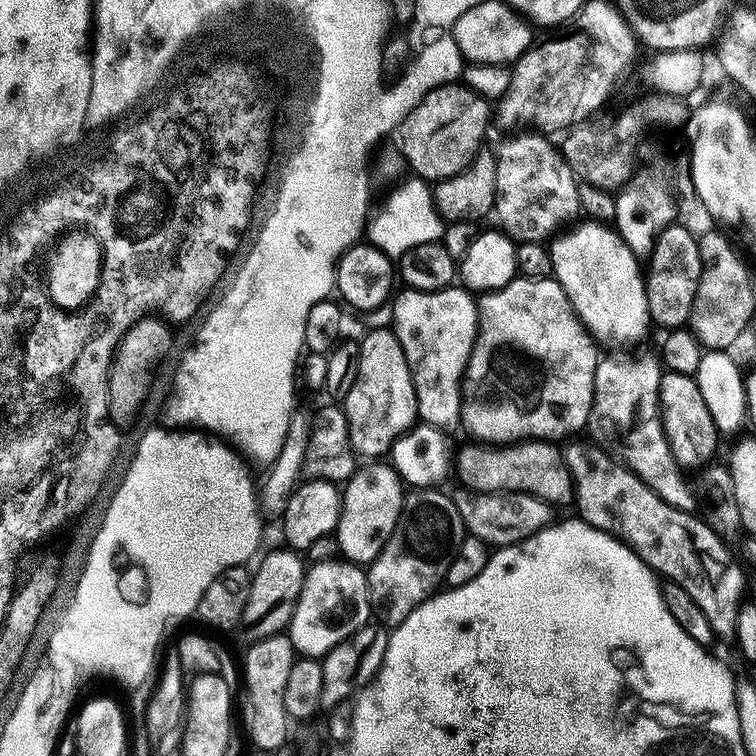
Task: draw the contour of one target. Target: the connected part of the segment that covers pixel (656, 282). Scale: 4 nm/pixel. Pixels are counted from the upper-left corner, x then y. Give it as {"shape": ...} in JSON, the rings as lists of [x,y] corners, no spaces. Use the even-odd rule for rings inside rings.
{"shape":[[[675,222],[662,230],[656,246],[646,262],[646,302],[651,323],[663,330],[683,329],[694,306],[694,294],[698,294],[698,282],[702,274],[700,241],[688,228]]]}

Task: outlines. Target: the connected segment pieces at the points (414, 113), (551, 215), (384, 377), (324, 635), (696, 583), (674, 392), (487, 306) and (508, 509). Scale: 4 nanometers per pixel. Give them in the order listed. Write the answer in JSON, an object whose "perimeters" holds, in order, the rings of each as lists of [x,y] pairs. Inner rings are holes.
{"perimeters":[[[[463,82],[443,84],[424,92],[413,103],[404,123],[395,129],[399,153],[425,182],[439,182],[458,174],[481,151],[484,131],[490,128],[490,104]]],[[[540,134],[513,136],[516,137],[509,142],[508,153],[504,157],[501,155],[498,160],[499,171],[503,173],[496,181],[498,212],[504,215],[504,220],[508,223],[507,235],[513,241],[544,242],[581,215],[580,184],[564,159],[563,151],[548,141],[551,139]],[[504,172],[508,173],[504,176]]],[[[384,326],[366,333],[364,340],[359,341],[359,346],[358,374],[354,378],[354,386],[350,386],[350,394],[342,397],[342,407],[348,419],[348,433],[353,452],[360,458],[380,458],[383,457],[380,456],[383,452],[384,455],[391,453],[392,443],[417,423],[414,382],[410,366],[406,362],[406,354],[402,354],[402,346],[391,327]]],[[[343,558],[317,560],[305,571],[300,597],[292,621],[288,623],[286,635],[301,657],[323,658],[330,649],[338,646],[343,640],[349,640],[362,625],[369,623],[373,612],[372,598],[368,595],[368,573],[361,565]]],[[[572,444],[563,449],[572,475],[574,504],[580,507],[579,519],[623,540],[653,572],[682,586],[698,602],[698,610],[706,614],[713,637],[735,641],[744,572],[728,553],[729,545],[699,515],[670,506],[603,448],[588,444]]],[[[665,371],[660,378],[660,410],[668,445],[681,469],[700,470],[713,463],[718,433],[714,418],[710,418],[710,410],[706,410],[706,402],[702,402],[702,390],[698,390],[695,379]]],[[[526,276],[510,281],[506,286],[496,289],[495,292],[486,292],[478,300],[478,319],[476,322],[476,341],[464,371],[464,383],[460,389],[460,422],[463,431],[468,431],[473,441],[483,442],[489,446],[503,446],[518,444],[526,440],[559,441],[559,436],[568,436],[585,427],[588,415],[592,409],[594,398],[594,370],[598,359],[597,341],[592,339],[578,314],[572,309],[572,303],[566,298],[560,283],[554,278],[532,279]]],[[[463,486],[451,493],[452,501],[462,514],[467,535],[477,536],[489,546],[517,544],[553,523],[553,505],[525,492],[473,492]]]]}

